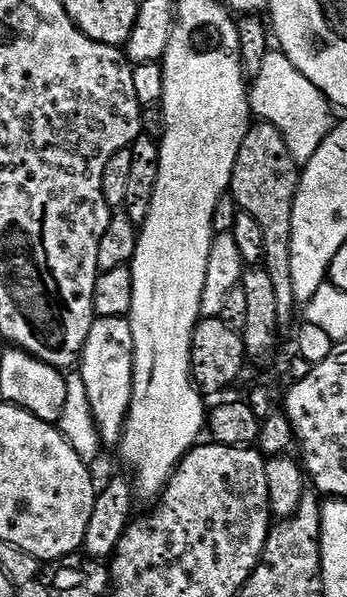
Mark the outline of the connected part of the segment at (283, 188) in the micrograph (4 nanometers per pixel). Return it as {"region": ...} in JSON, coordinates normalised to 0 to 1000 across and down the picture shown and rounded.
{"region":[[[767,206],[726,208],[715,216],[706,233],[695,240],[695,253],[683,260],[683,273],[671,280],[666,295],[663,328],[686,348],[703,357],[729,360],[741,375],[752,380],[752,394],[764,394],[764,420],[758,437],[764,449],[787,467],[787,489],[798,492],[798,534],[807,546],[827,548],[827,543],[850,531],[856,506],[844,494],[844,464],[833,454],[833,434],[839,432],[839,369],[844,367],[844,333],[862,312],[865,278],[833,260],[833,250],[821,246],[816,229],[784,209]]]}

